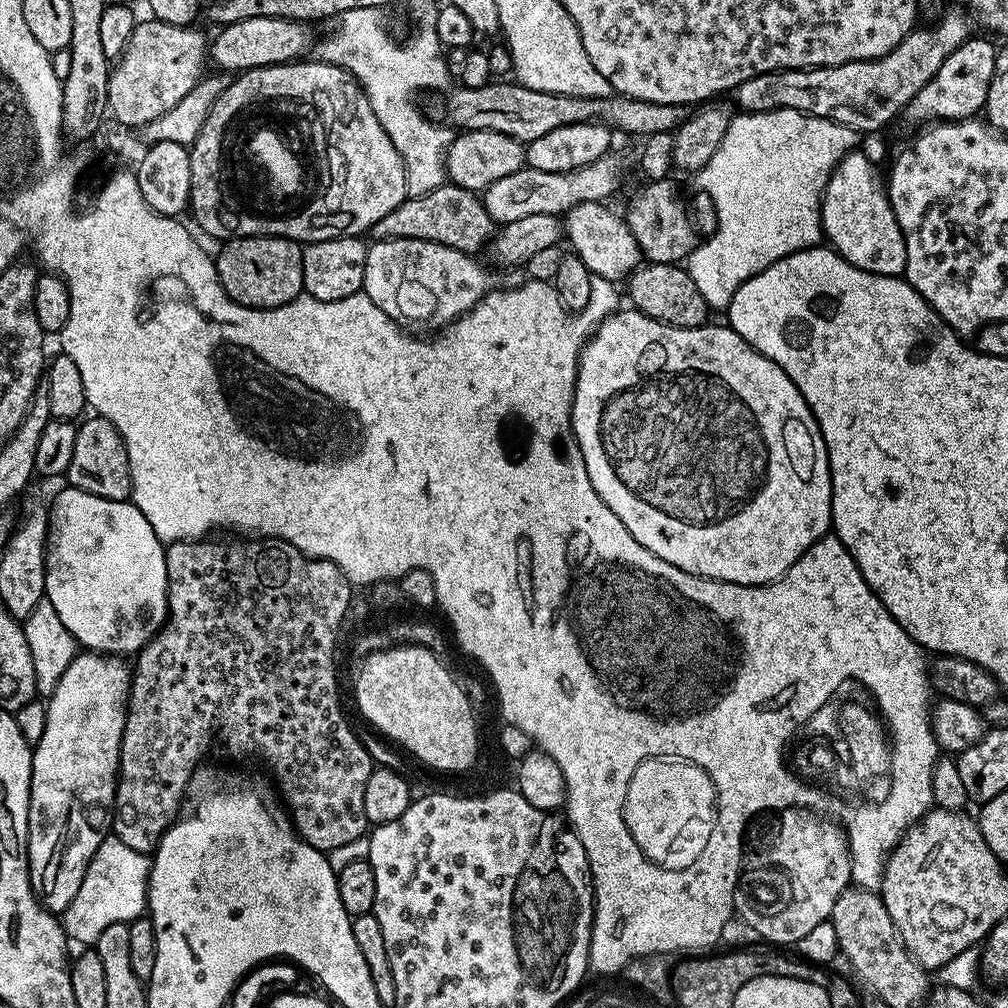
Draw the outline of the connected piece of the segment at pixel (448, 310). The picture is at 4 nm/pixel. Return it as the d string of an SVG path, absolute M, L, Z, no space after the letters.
M376 240L368 250L362 291L385 312L397 317L433 320L436 326L451 324L494 288L491 274L472 260L475 259L467 253L429 240Z

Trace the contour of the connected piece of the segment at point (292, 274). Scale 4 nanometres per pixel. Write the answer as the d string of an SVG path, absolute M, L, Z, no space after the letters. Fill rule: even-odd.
M240 236L214 260L226 295L244 308L277 308L304 292L301 245L287 236Z

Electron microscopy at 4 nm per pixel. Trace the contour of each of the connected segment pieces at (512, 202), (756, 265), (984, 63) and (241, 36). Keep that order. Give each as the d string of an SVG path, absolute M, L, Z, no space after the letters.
M608 154L600 160L569 172L547 172L525 166L514 174L506 174L506 178L498 178L498 182L490 182L490 186L482 193L482 199L486 206L486 214L490 214L497 225L503 226L510 222L518 222L518 218L530 218L530 214L557 216L567 213L568 209L582 202L607 201L607 196L616 192L616 179L619 176L620 172L616 169L615 162Z
M779 108L737 117L729 123L718 150L714 150L714 158L710 158L698 174L705 194L716 207L716 233L705 244L704 241L697 243L686 261L694 286L702 290L702 296L712 310L727 309L738 288L774 262L821 243L820 201L824 199L828 179L858 144L858 133L850 126L824 116L809 116L807 112Z
M965 40L962 46L958 46L958 50L950 54L950 58L946 58L946 62L942 62L938 74L934 74L934 78L930 78L930 82L918 90L916 97L907 104L906 115L920 125L925 122L955 122L975 117L983 109L988 97L997 51L997 45L992 45L988 40Z
M251 16L233 24L223 25L219 29L216 41L210 44L210 60L220 68L229 68L232 74L247 72L250 68L261 68L263 64L283 64L305 55L304 47L308 44L308 36L304 33L305 25L295 20L284 20L281 16Z

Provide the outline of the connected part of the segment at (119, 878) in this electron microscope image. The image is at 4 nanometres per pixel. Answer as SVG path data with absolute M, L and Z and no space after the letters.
M115 834L105 836L102 846L94 850L94 858L90 858L86 866L86 874L82 878L82 886L78 886L78 894L74 894L70 906L66 906L62 914L64 934L69 941L76 943L77 940L78 943L84 944L80 946L92 946L102 934L102 930L106 930L106 926L139 919L146 910L148 872L151 868L152 861L145 853L130 850L130 846L126 846L126 842L122 842Z

